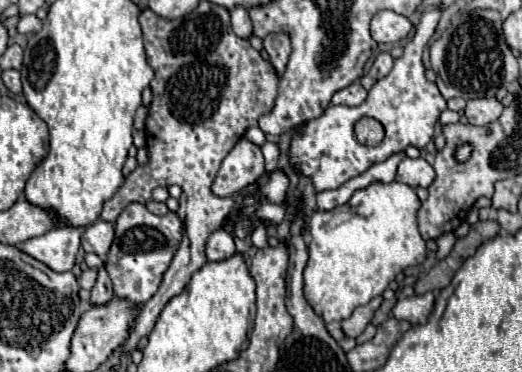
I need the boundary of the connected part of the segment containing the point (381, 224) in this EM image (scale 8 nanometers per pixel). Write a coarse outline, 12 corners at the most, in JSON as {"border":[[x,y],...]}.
{"border":[[392,181],[308,219],[304,295],[326,321],[426,259]]}

